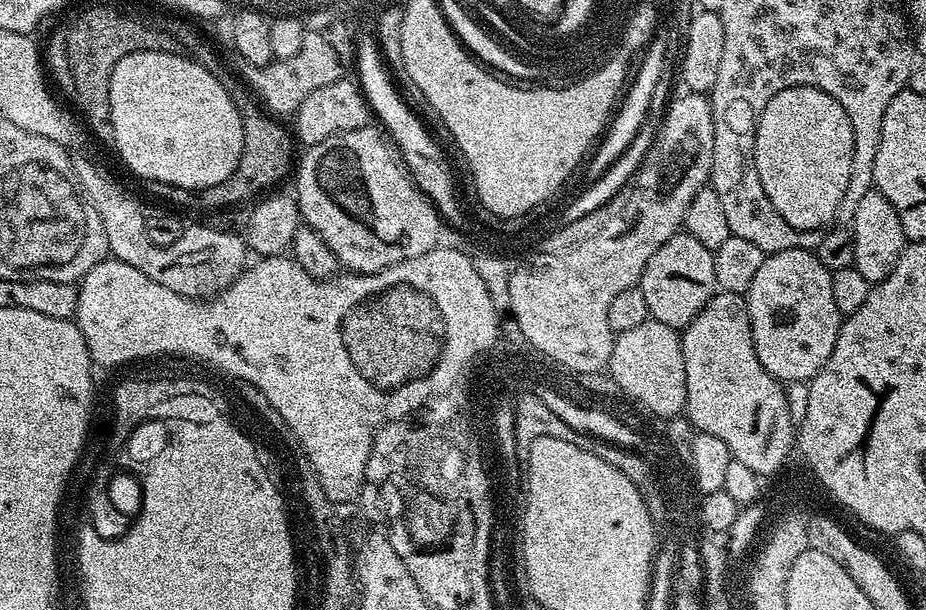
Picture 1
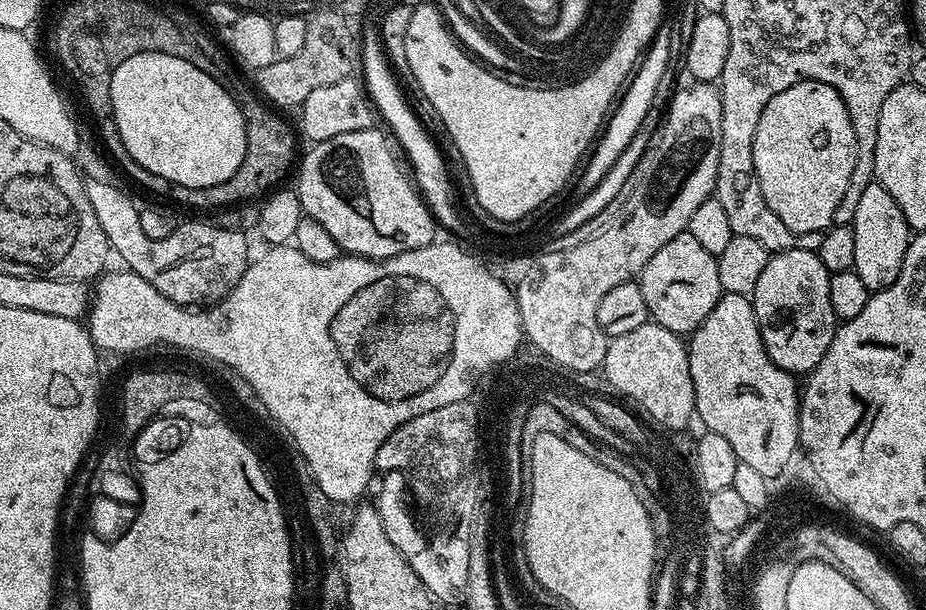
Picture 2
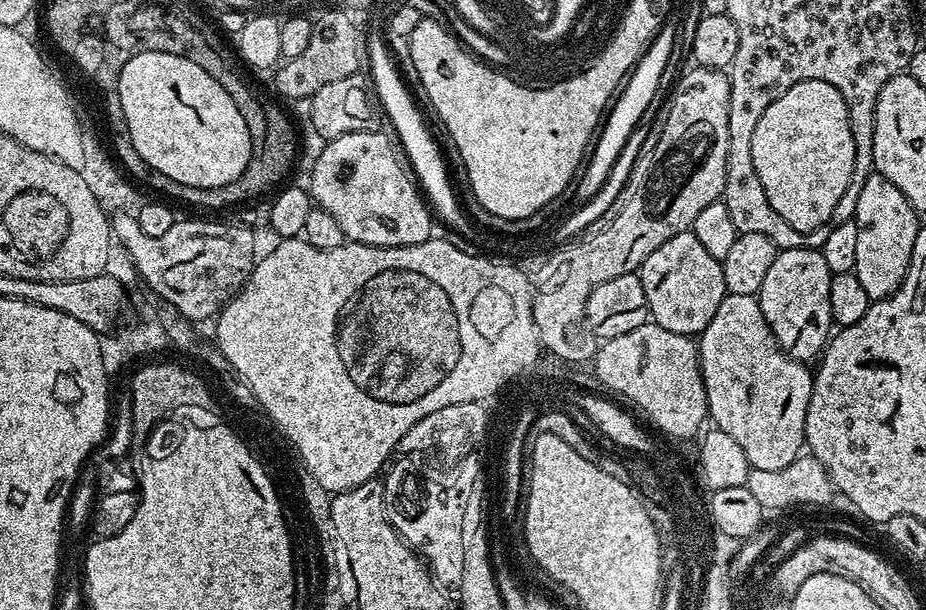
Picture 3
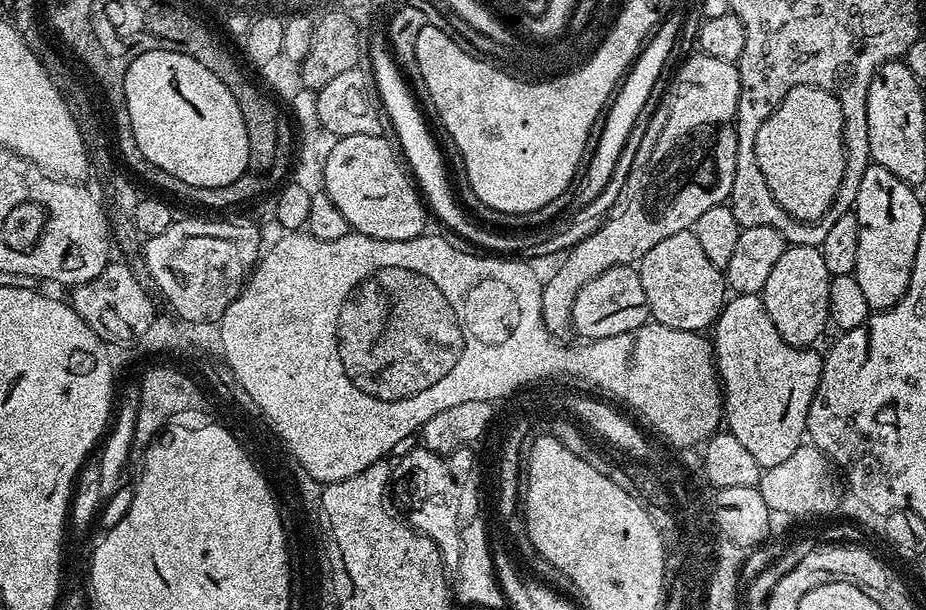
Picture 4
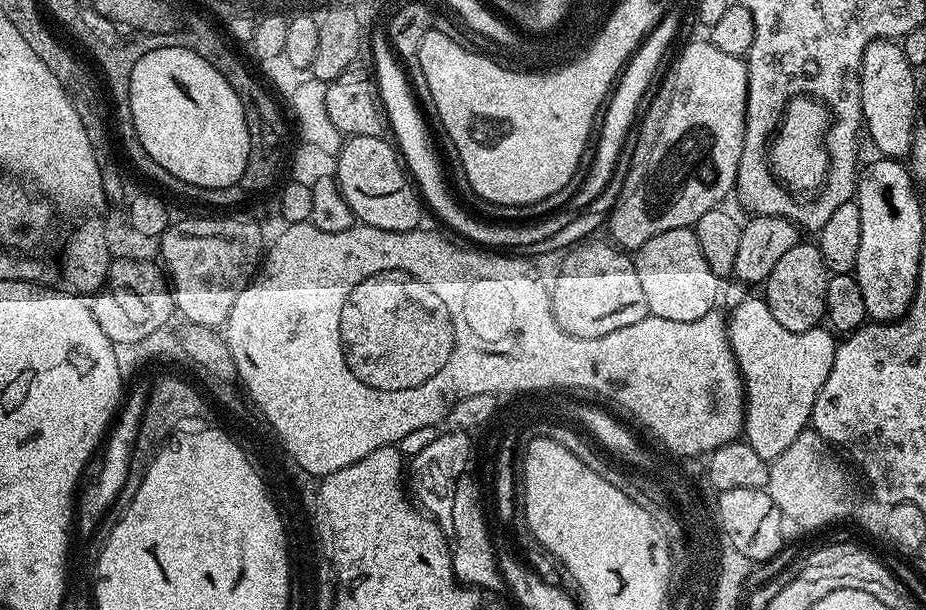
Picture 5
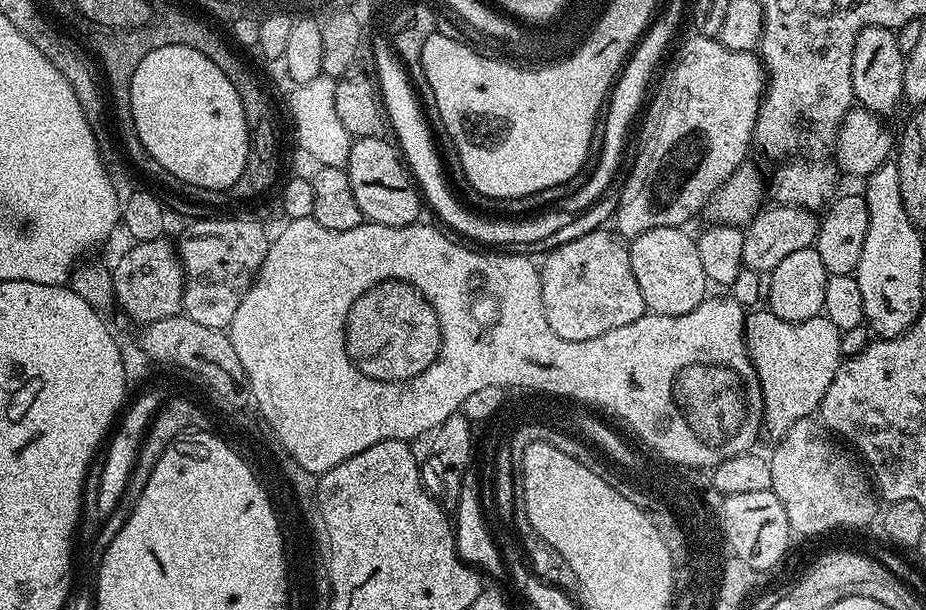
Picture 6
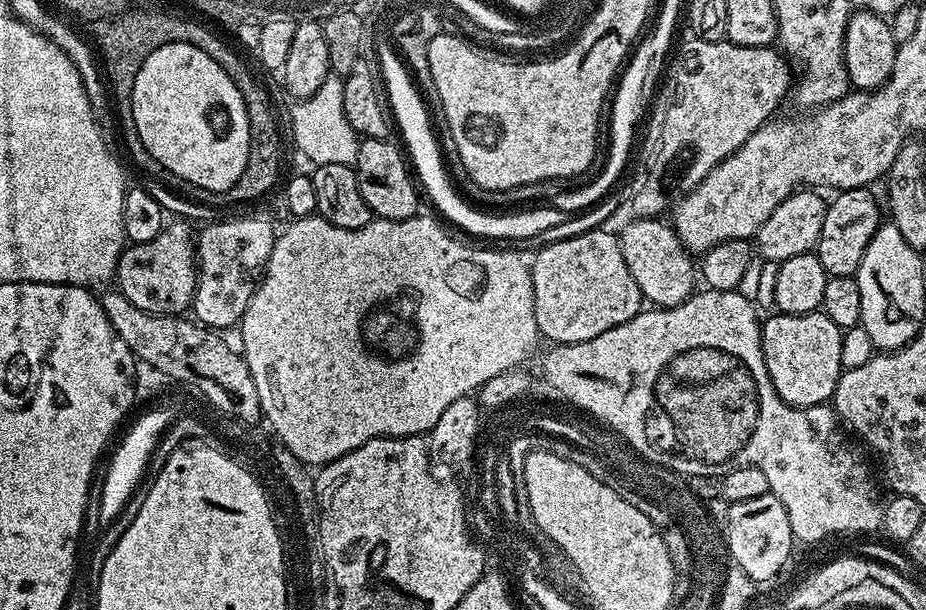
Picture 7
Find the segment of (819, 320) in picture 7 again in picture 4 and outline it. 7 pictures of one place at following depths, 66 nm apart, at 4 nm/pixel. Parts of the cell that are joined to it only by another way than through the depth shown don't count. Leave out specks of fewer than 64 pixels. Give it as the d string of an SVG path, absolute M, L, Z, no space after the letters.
M736 294L725 303L724 307L720 309L720 316L714 325L710 343L716 357L716 370L720 377L720 386L724 397L724 420L726 421L727 431L732 432L734 438L738 438L738 442L742 442L742 446L746 446L746 450L750 450L750 455L760 463L761 469L767 470L778 466L782 462L786 462L786 458L790 458L790 454L794 454L794 450L800 447L806 436L810 402L818 390L818 382L824 369L821 353L812 352L816 350L813 350L811 347L795 348L790 346L790 342L786 342L786 338L782 338L782 334L778 334L778 330L774 330L774 322L770 322L770 314L766 314L766 306L763 299L757 294Z

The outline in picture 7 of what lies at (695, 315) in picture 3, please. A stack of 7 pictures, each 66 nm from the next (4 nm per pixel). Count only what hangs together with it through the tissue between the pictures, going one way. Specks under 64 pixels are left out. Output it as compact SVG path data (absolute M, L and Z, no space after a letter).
M632 218L624 229L619 229L618 239L626 267L634 274L641 297L652 303L649 305L673 308L693 295L698 284L698 268L693 253L685 248L671 223L660 218Z

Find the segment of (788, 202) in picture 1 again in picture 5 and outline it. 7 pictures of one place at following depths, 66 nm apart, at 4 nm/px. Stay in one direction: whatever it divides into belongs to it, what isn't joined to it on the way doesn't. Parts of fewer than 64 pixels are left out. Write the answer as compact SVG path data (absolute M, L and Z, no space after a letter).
M798 96L784 109L780 126L769 145L769 164L776 179L790 192L801 194L800 192L814 192L823 187L828 174L828 152L824 148L824 138L829 123L830 114L827 108L812 97Z

